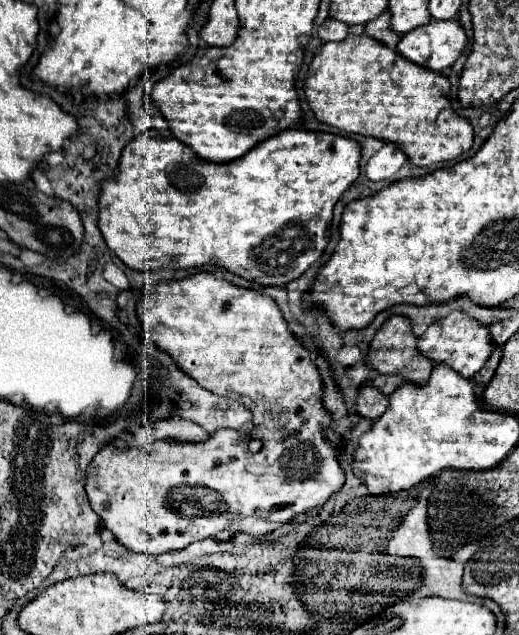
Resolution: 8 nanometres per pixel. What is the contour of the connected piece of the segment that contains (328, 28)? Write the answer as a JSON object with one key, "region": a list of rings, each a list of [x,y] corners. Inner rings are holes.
{"region":[[[327,18],[323,24],[321,24],[321,28],[319,28],[319,38],[323,40],[323,42],[329,42],[329,40],[335,40],[335,42],[339,42],[339,40],[343,40],[345,36],[347,36],[347,24],[343,24],[343,22],[339,22],[339,20],[333,20],[333,18]]]}

